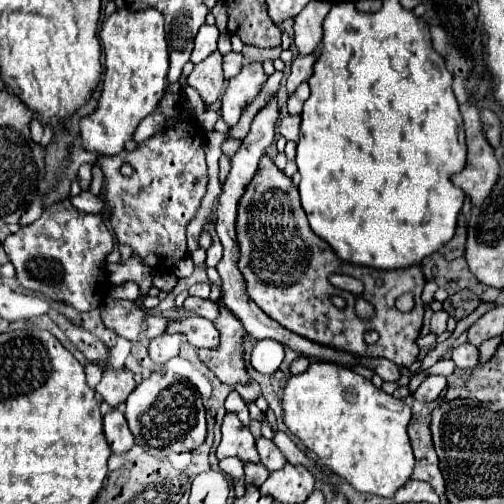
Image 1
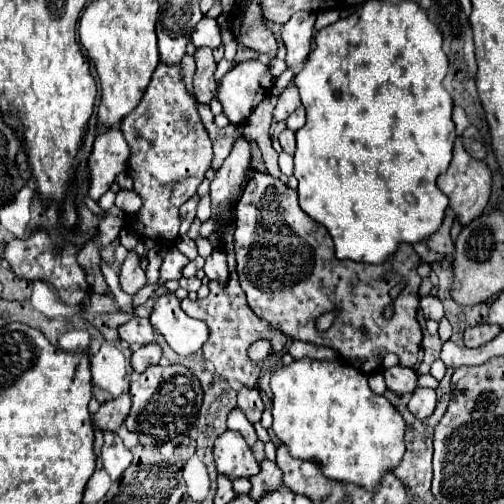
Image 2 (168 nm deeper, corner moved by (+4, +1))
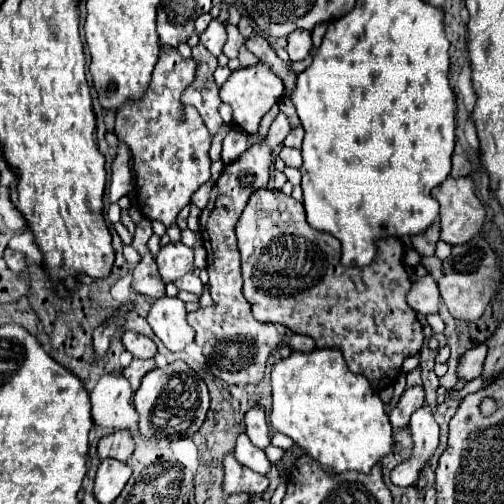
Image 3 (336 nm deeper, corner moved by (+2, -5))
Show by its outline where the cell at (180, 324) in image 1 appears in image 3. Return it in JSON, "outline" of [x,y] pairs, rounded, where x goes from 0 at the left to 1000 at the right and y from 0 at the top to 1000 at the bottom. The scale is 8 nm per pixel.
{"outline":[[[319,589],[312,593],[300,613],[296,613],[296,625],[292,625],[292,637],[300,645],[300,653],[308,657],[308,665],[323,677],[323,685],[335,692],[335,696],[363,696],[379,677],[383,677],[383,653],[375,649],[375,641],[367,637],[367,601],[355,593],[355,589]]]}

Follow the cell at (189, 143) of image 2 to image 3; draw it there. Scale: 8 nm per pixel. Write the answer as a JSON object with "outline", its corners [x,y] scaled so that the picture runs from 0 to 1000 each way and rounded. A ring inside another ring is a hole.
{"outline":[[[319,89],[315,121],[304,137],[292,185],[276,204],[248,204],[232,216],[228,264],[236,280],[252,284],[264,304],[268,331],[268,383],[276,415],[292,435],[319,438],[327,450],[347,446],[351,423],[375,407],[379,387],[415,359],[419,343],[419,268],[403,252],[387,212],[359,204],[359,185],[383,165],[391,141],[387,117],[367,117],[351,97]],[[367,220],[367,240],[359,236]]]}

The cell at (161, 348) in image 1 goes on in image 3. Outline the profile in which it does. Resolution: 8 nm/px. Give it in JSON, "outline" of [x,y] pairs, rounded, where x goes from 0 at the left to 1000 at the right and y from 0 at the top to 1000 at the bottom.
{"outline":[[[264,712],[256,728],[244,732],[244,744],[252,748],[252,756],[260,760],[260,772],[272,776],[280,752],[288,748],[288,740],[296,740],[300,732],[308,732],[308,716],[304,712]]]}

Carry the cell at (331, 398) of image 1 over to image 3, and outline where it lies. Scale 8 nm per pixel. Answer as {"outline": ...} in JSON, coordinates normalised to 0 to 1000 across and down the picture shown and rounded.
{"outline":[[[621,692],[613,700],[581,696],[573,708],[554,712],[542,724],[538,764],[542,764],[542,815],[538,815],[542,851],[577,867],[585,883],[605,891],[641,927],[661,931],[665,938],[696,931],[728,938],[744,919],[756,915],[760,903],[780,895],[780,847],[772,839],[756,788],[720,744],[704,744],[692,736],[673,692]]]}

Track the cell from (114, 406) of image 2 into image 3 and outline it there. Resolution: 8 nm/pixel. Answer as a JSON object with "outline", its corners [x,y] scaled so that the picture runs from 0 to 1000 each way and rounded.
{"outline":[[[232,855],[196,875],[192,907],[196,911],[232,911],[240,919],[252,919],[256,907],[264,903],[264,895],[268,895],[268,879],[264,879],[260,859]]]}

